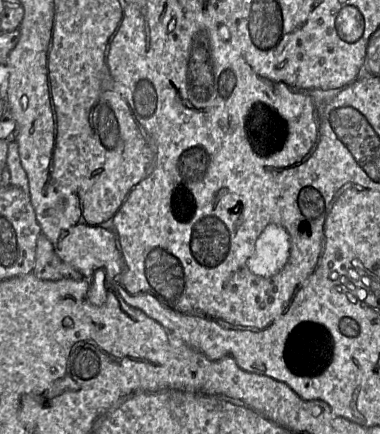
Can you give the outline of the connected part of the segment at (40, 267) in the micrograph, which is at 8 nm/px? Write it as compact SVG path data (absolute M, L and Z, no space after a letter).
M42 233L37 238L32 273L41 280L82 279L82 274L78 270L63 262L56 255L52 243Z

